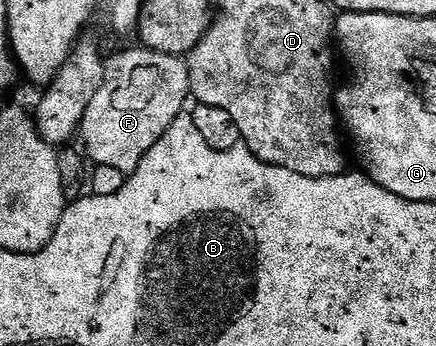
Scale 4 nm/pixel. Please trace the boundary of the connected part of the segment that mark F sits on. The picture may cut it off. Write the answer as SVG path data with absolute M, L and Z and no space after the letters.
M146 49L138 50L123 51L120 55L106 60L103 84L101 89L97 89L93 101L89 101L89 109L85 109L85 117L81 124L81 139L83 135L81 147L88 160L95 167L109 165L112 169L121 169L121 173L125 176L135 171L137 165L141 165L145 153L149 153L149 149L157 145L157 141L171 128L175 118L184 114L186 107L183 106L191 95L187 64L180 56L162 55Z

